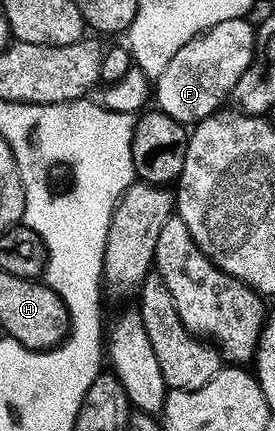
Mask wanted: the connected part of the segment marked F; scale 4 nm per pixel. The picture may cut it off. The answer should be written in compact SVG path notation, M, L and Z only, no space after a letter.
M236 17L230 21L220 21L210 29L186 42L174 58L170 59L161 76L154 80L154 104L157 109L176 119L185 126L195 126L201 120L213 115L225 99L231 97L233 88L250 66L256 53L256 29L253 21L245 17Z

